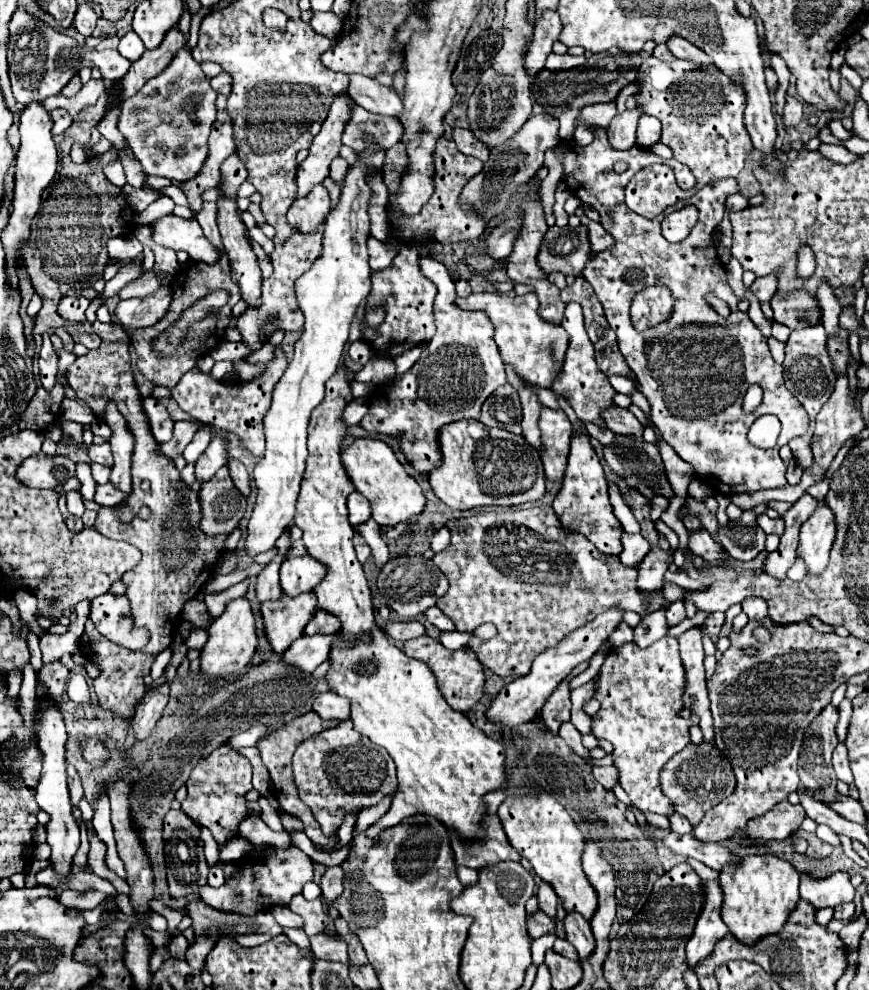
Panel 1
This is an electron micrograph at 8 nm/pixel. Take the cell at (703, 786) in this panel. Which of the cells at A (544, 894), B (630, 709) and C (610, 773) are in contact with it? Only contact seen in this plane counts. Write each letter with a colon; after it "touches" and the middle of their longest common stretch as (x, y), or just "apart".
A: apart
B: touches (660, 780)
C: apart

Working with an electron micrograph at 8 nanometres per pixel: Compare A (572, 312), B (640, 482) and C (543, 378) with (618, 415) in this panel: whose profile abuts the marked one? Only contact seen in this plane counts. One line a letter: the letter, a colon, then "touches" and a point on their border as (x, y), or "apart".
A: touches (602, 413)
B: touches (629, 434)
C: apart

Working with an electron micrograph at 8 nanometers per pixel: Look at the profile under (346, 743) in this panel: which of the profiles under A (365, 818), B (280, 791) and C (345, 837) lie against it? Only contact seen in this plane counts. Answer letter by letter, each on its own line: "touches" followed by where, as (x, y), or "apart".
A: touches (376, 802)
B: touches (292, 760)
C: touches (345, 816)

